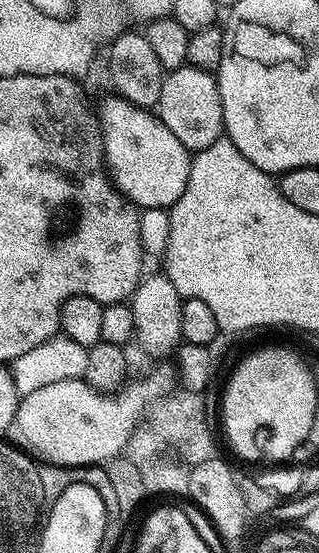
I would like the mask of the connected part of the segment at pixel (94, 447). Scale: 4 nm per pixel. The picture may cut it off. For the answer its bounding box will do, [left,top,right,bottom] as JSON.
[16,379,135,466]

